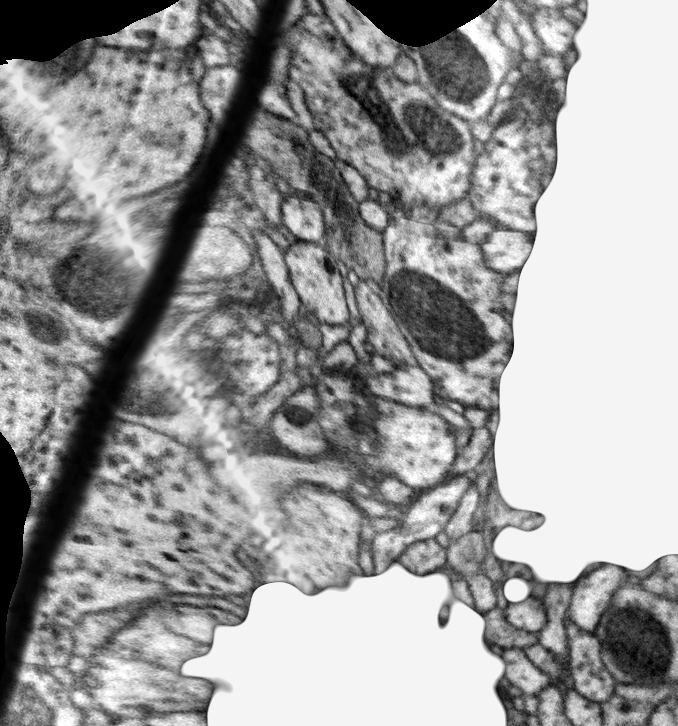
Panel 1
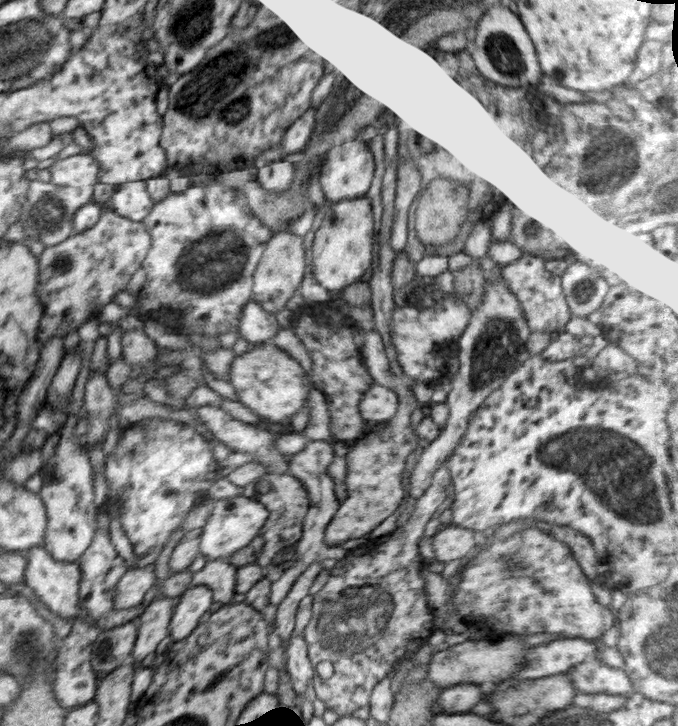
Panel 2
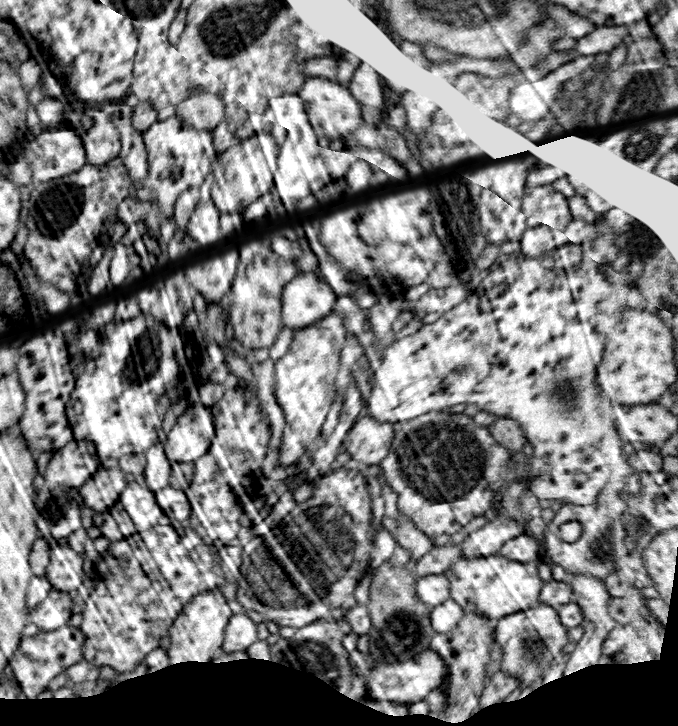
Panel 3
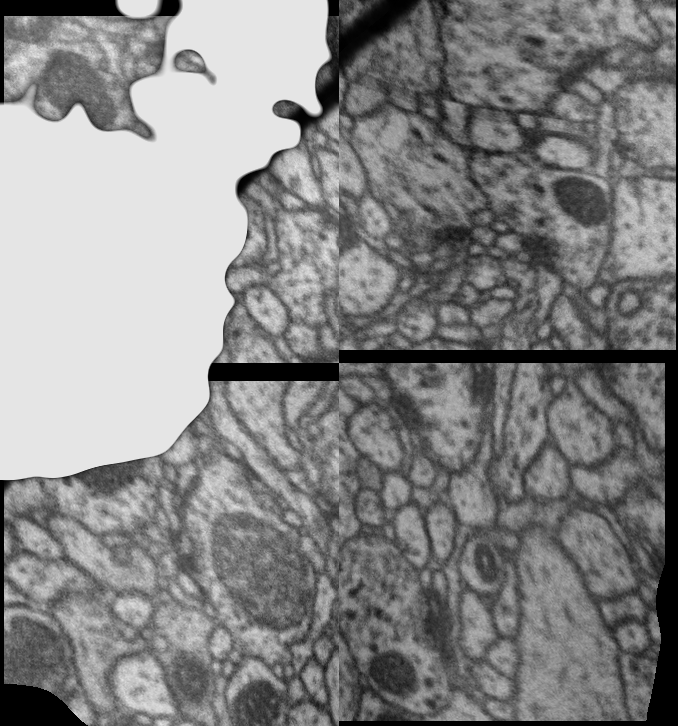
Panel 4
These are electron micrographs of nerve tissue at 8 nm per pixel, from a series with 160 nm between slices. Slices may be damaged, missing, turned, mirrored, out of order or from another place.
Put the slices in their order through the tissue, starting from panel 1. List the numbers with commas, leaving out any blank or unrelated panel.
1, 2, 4, 3

